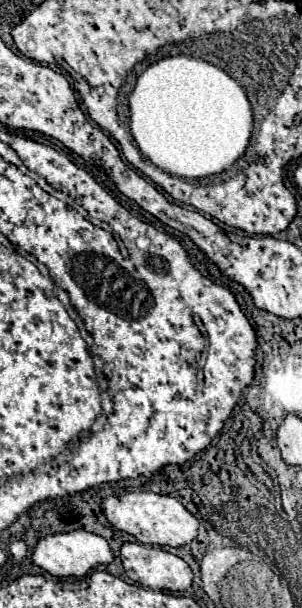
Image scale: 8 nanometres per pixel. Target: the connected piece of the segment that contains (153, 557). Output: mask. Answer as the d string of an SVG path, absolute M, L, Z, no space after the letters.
M142 543L122 545L122 565L126 575L150 589L188 591L192 587L192 569L180 557Z

